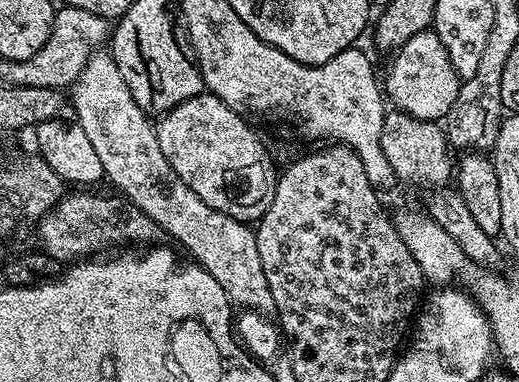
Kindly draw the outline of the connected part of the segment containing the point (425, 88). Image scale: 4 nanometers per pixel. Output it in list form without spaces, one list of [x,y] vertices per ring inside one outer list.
[[[435,30],[414,34],[414,38],[396,49],[389,60],[392,61],[388,64],[388,73],[382,76],[382,88],[387,99],[391,103],[393,100],[396,103],[393,105],[408,116],[443,121],[458,98],[462,81],[450,62],[450,54],[446,54],[442,38],[438,38]]]

